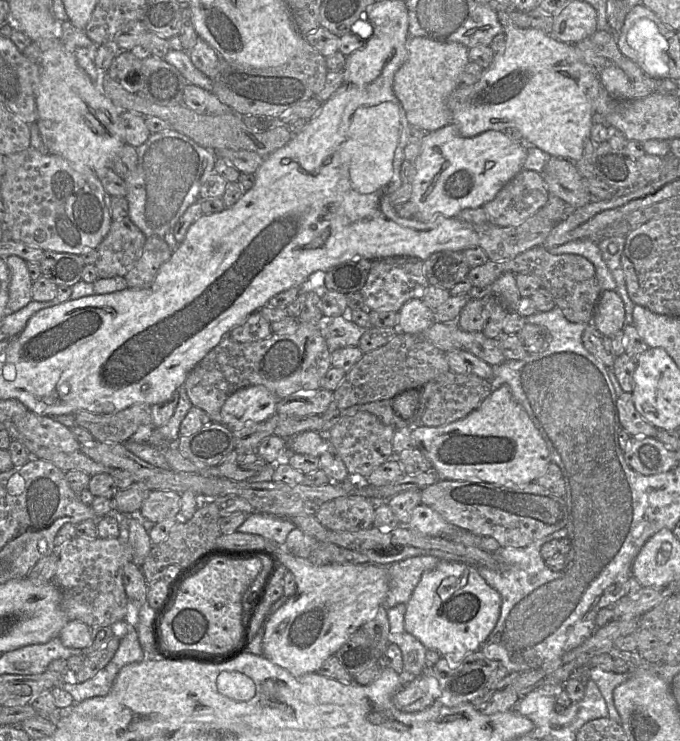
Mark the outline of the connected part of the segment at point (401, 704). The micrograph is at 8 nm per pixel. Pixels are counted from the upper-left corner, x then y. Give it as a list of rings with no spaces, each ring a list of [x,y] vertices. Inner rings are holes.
[[[419,675],[401,688],[393,697],[393,703],[402,712],[414,713],[432,706],[440,694],[435,677]]]

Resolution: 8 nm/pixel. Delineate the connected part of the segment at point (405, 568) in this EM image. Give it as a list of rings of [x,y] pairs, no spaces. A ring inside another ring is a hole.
[[[420,555],[387,565],[389,592],[382,607],[387,610],[398,604],[406,604],[422,574],[433,570],[439,561],[435,556]]]

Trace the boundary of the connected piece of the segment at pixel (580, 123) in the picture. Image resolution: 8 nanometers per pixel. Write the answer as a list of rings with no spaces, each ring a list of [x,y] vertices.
[[[504,10],[497,11],[506,43],[503,51],[495,53],[491,65],[472,85],[460,85],[448,101],[453,121],[463,137],[474,137],[487,130],[518,130],[530,146],[535,146],[551,157],[573,163],[583,156],[584,144],[593,125],[593,107],[588,98],[590,82],[599,77],[599,70],[586,64],[577,54],[574,45],[563,43],[539,29],[516,27]]]

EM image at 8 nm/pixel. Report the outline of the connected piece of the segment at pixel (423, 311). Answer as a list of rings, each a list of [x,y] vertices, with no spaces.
[[[410,299],[399,310],[398,330],[405,334],[419,334],[434,323],[434,310],[422,299]]]

